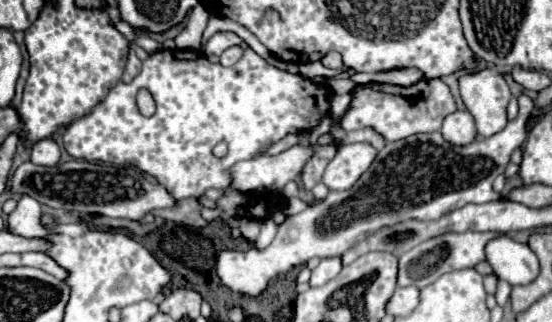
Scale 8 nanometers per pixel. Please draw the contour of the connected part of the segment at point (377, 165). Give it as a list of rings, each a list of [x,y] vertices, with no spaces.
[[[521,94],[517,119],[509,121],[503,132],[485,140],[476,139],[469,146],[453,146],[441,132],[425,132],[407,136],[405,140],[387,142],[351,190],[329,192],[325,200],[311,204],[295,216],[287,216],[269,248],[253,248],[247,252],[221,250],[215,264],[221,282],[233,292],[257,296],[267,288],[273,276],[289,272],[291,266],[301,266],[313,256],[343,256],[349,246],[383,226],[393,226],[407,218],[439,220],[445,212],[471,202],[483,204],[503,200],[501,194],[493,194],[491,184],[505,172],[513,150],[523,146],[527,136],[525,123],[533,110],[533,100],[527,94]]]

